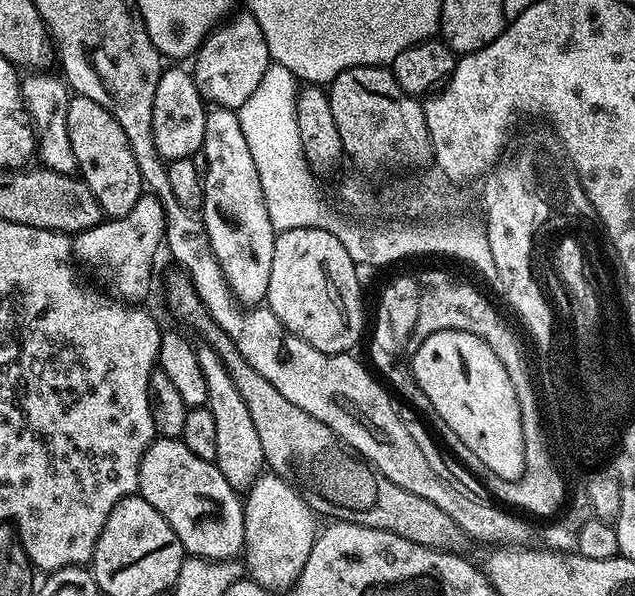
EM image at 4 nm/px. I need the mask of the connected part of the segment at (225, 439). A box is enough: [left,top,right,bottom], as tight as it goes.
[197,344,266,491]

